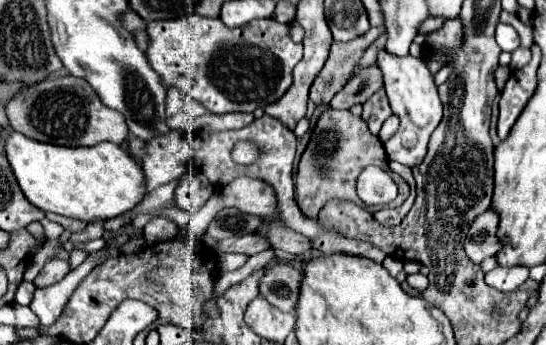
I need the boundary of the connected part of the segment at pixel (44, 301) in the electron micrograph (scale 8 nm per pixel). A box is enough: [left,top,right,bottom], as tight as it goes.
[32,252,106,328]

